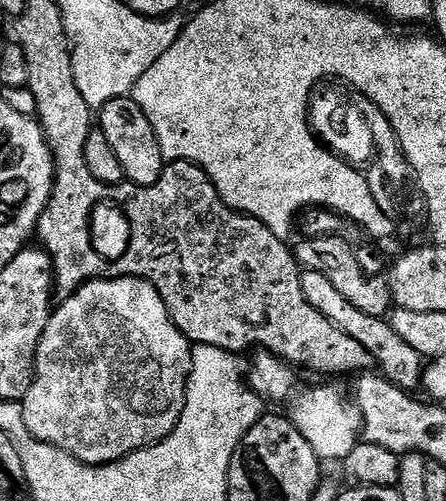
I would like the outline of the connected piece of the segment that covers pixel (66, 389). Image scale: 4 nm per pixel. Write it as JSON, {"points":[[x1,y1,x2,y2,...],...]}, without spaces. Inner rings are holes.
{"points":[[98,276,92,280,82,281,80,288,50,313,49,323,43,332,43,340,39,340,31,392,27,392,24,402,21,403,25,427,29,429,33,438,51,444,89,466,106,466,109,462,117,462,120,458,126,458,137,450,156,446,175,428,185,407,189,373,193,367,193,346,185,333,174,324,173,317,167,312,167,304,163,304,159,292,150,284,148,277,141,277,104,278,104,276]]}

